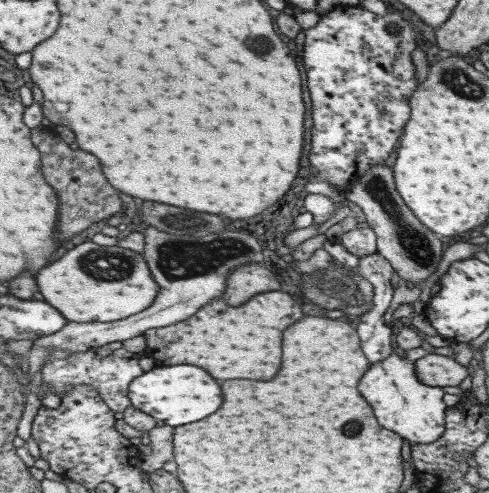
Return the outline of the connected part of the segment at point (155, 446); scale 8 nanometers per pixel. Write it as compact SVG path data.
M166 425L154 427L148 431L150 455L141 461L140 469L149 474L160 469L165 461L172 460L172 435L173 429Z

